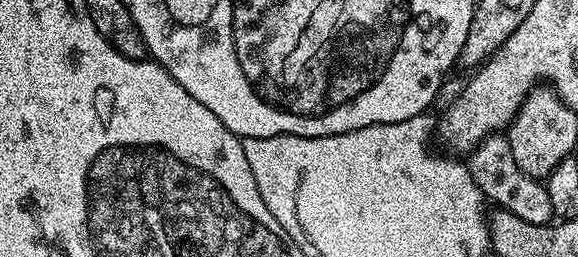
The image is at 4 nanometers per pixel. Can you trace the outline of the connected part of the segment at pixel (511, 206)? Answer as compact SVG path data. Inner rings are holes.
M508 136L486 137L468 154L467 164L471 179L475 179L486 202L494 201L494 206L511 211L513 215L519 215L519 219L532 225L547 225L554 220L551 195L538 178L519 171L519 163L515 163L515 159L509 156Z

